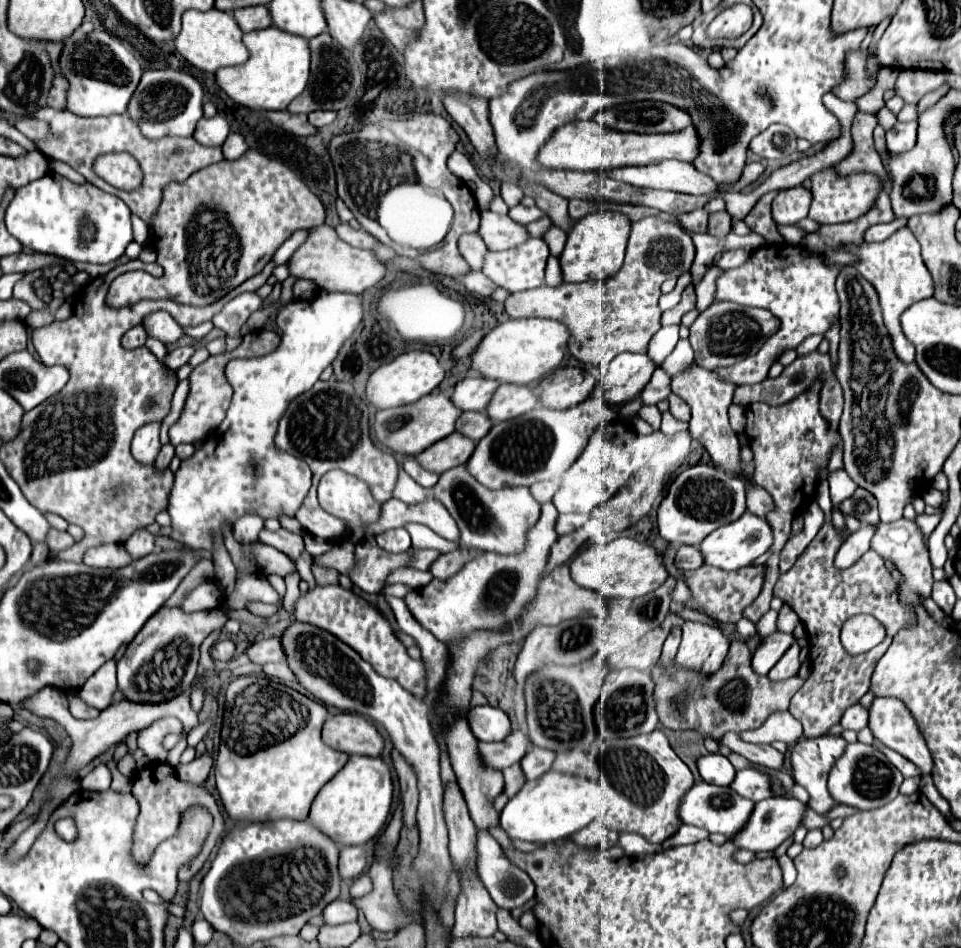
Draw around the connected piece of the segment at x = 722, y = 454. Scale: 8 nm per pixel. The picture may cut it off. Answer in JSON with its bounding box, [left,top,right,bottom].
[673,364,751,484]

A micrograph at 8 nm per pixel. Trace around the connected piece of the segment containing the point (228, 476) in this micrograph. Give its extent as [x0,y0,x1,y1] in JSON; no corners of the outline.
[167,292,363,550]

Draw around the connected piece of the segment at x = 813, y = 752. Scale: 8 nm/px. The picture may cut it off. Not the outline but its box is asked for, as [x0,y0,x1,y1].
[791,736,845,814]

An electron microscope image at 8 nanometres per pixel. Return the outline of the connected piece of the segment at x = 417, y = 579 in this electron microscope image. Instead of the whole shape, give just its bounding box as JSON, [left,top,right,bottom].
[385,568,433,588]

